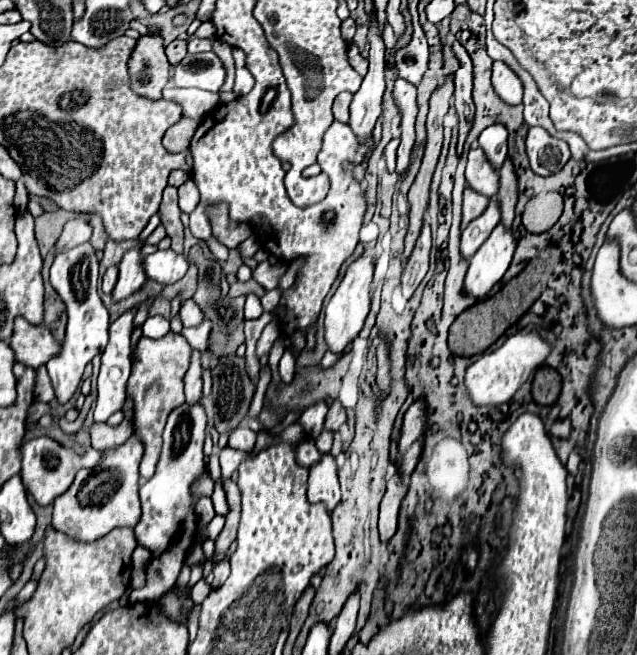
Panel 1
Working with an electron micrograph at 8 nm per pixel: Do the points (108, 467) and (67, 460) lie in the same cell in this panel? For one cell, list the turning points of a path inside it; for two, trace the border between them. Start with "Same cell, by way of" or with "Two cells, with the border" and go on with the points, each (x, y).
Two cells, with the border (52, 504), (63, 492), (69, 489), (79, 470), (97, 466), (104, 458), (106, 451)

